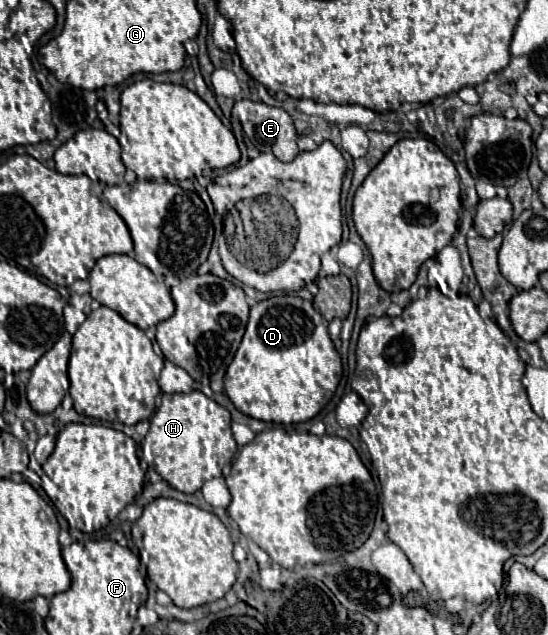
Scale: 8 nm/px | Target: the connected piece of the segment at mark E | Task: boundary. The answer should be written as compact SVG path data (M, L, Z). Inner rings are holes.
M241 99L233 105L233 113L239 117L245 135L259 151L271 151L285 163L297 157L297 131L287 111L255 103L251 99Z

